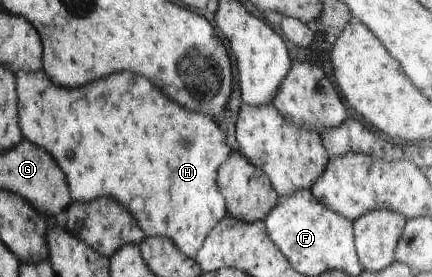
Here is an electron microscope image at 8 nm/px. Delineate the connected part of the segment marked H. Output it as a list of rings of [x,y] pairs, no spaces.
[[[18,71],[16,80],[20,80],[19,124],[22,126],[23,138],[30,140],[36,146],[42,146],[44,150],[52,152],[52,156],[56,156],[56,160],[60,160],[60,168],[64,168],[64,172],[68,172],[68,184],[72,184],[70,191],[73,200],[90,203],[90,200],[94,200],[98,196],[110,196],[110,198],[118,200],[124,208],[128,208],[134,218],[138,218],[137,223],[141,230],[145,232],[145,236],[160,235],[170,239],[188,258],[196,258],[197,252],[203,245],[204,238],[208,236],[208,232],[226,214],[224,196],[220,194],[220,190],[216,186],[216,170],[224,162],[224,158],[228,158],[230,152],[228,152],[224,132],[218,128],[218,124],[212,118],[180,108],[178,104],[168,100],[168,96],[164,96],[158,88],[154,88],[148,80],[144,80],[144,76],[132,76],[132,72],[120,72],[120,74],[106,76],[104,80],[96,80],[96,82],[88,84],[88,88],[62,88],[62,86],[56,86],[42,71]]]

